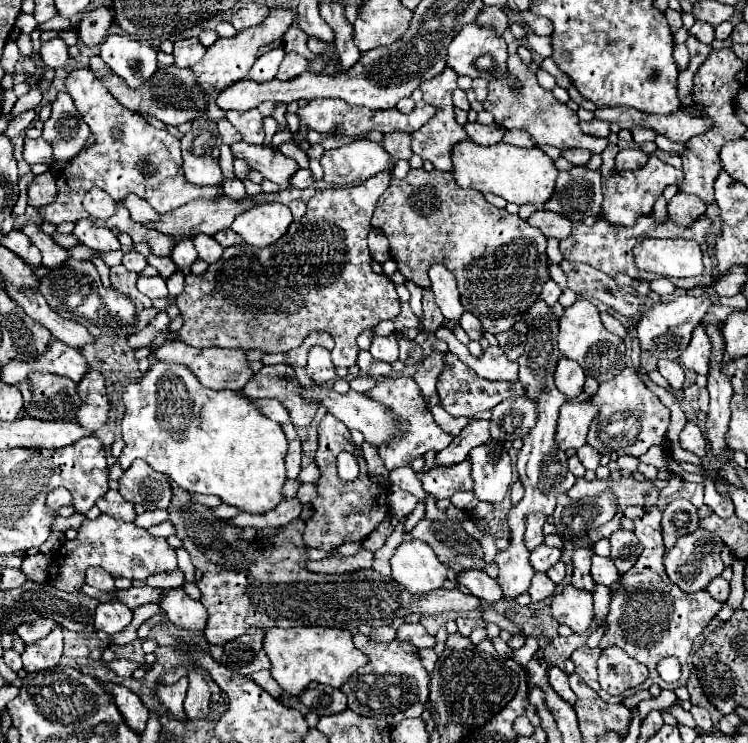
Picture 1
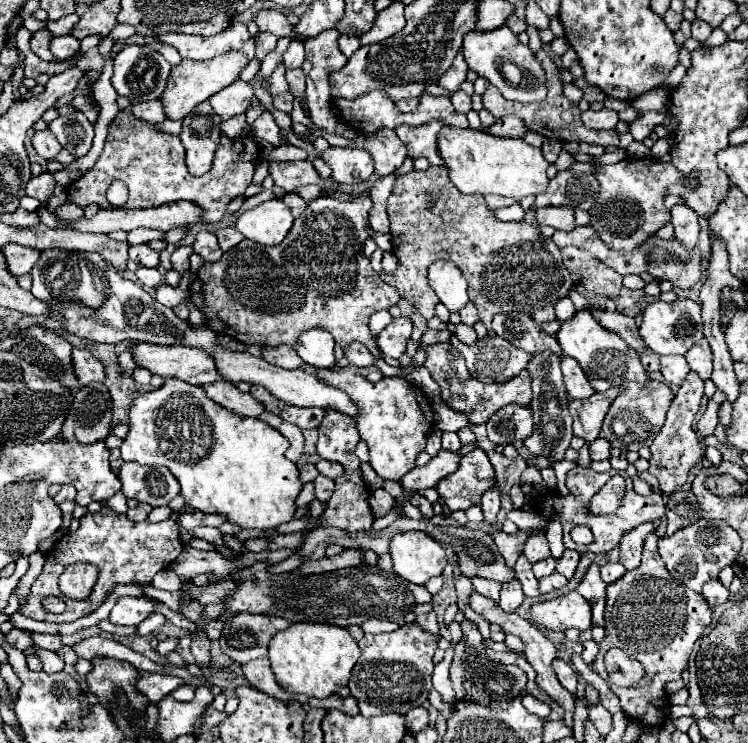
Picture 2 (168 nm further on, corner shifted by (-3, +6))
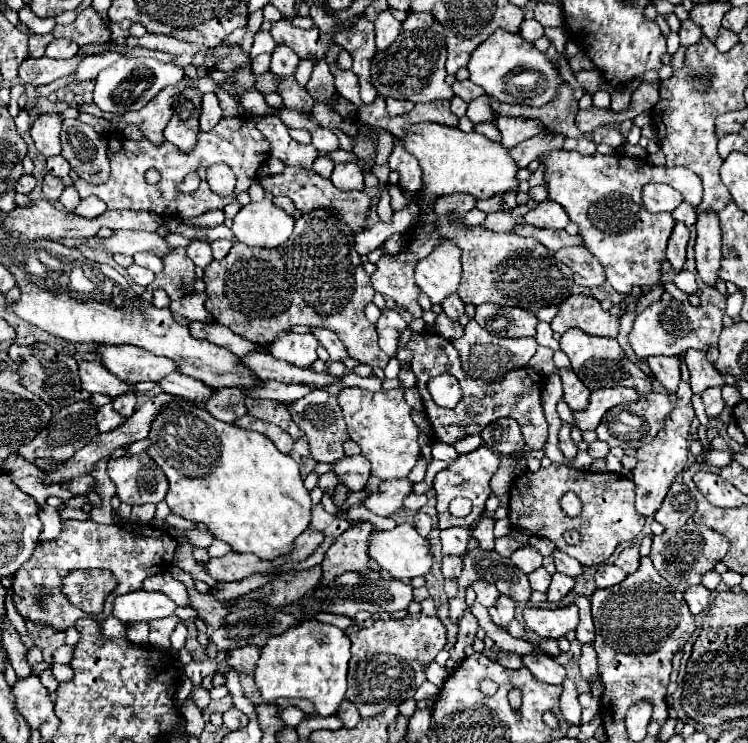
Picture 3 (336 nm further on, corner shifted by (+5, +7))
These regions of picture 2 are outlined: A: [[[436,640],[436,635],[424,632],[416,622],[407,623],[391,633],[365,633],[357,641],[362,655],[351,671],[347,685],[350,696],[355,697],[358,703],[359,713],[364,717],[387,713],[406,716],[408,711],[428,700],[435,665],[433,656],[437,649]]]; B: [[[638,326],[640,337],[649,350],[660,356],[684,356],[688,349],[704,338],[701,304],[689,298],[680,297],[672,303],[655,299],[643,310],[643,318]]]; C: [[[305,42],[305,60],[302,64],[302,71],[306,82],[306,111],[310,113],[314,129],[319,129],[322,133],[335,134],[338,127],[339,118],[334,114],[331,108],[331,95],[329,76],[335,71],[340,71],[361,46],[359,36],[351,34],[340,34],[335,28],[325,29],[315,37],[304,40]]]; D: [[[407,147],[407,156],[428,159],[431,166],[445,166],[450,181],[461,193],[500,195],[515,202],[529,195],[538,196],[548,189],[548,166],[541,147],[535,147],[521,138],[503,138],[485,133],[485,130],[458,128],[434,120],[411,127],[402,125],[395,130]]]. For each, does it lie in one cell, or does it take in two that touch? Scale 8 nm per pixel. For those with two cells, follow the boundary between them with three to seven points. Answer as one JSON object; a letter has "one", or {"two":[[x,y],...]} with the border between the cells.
{"A":"one","B":"one","C":{"two":[[340,34],[337,39],[338,48],[348,57]]},"D":{"two":[[445,125],[437,133],[436,144],[445,165]]}}

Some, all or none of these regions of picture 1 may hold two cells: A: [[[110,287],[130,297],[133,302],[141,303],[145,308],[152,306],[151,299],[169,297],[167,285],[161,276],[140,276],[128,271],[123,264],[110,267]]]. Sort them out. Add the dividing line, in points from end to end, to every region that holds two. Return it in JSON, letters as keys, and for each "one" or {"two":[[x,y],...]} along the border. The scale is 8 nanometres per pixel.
{"A":{"two":[[140,276],[135,281],[135,285],[150,300]]}}

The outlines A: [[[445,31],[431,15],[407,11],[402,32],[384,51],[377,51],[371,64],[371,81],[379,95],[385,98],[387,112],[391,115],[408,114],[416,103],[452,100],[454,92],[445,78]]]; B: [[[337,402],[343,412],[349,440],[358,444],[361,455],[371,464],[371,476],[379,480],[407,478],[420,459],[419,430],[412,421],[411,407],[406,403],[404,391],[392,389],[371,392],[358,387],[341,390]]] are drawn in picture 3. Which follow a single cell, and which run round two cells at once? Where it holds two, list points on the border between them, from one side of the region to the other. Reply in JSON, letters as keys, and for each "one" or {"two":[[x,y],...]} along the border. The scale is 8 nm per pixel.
{"A":{"two":[[385,99],[390,96],[395,99],[408,100],[414,104]]},"B":"one"}

